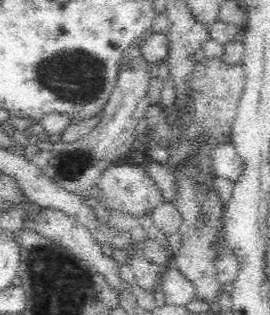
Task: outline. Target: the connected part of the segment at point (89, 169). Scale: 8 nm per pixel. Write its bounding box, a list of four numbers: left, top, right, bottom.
[23,42,151,196]

